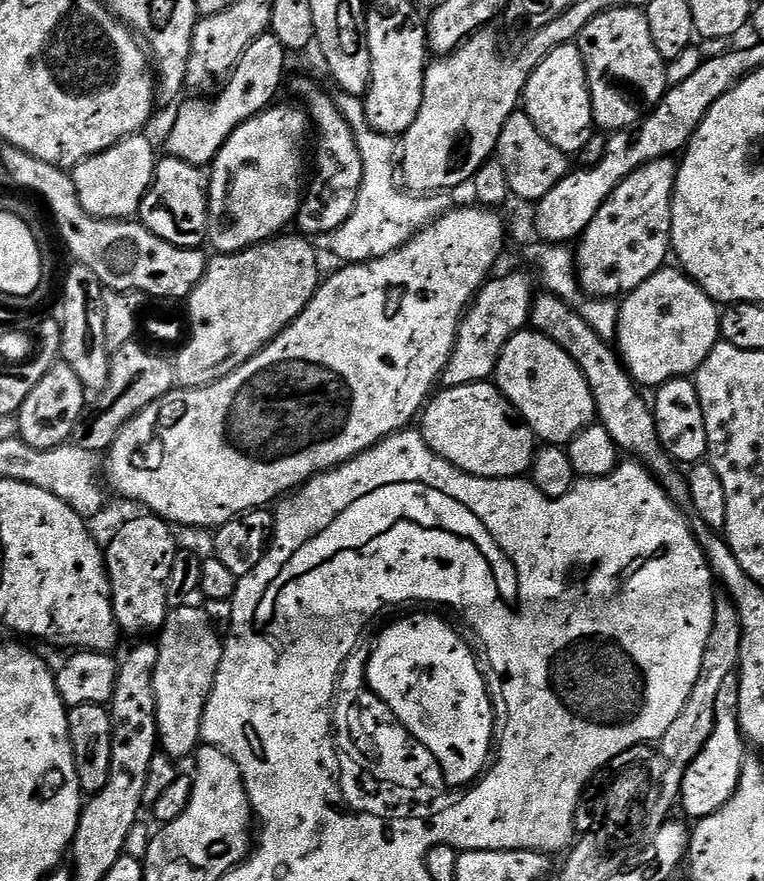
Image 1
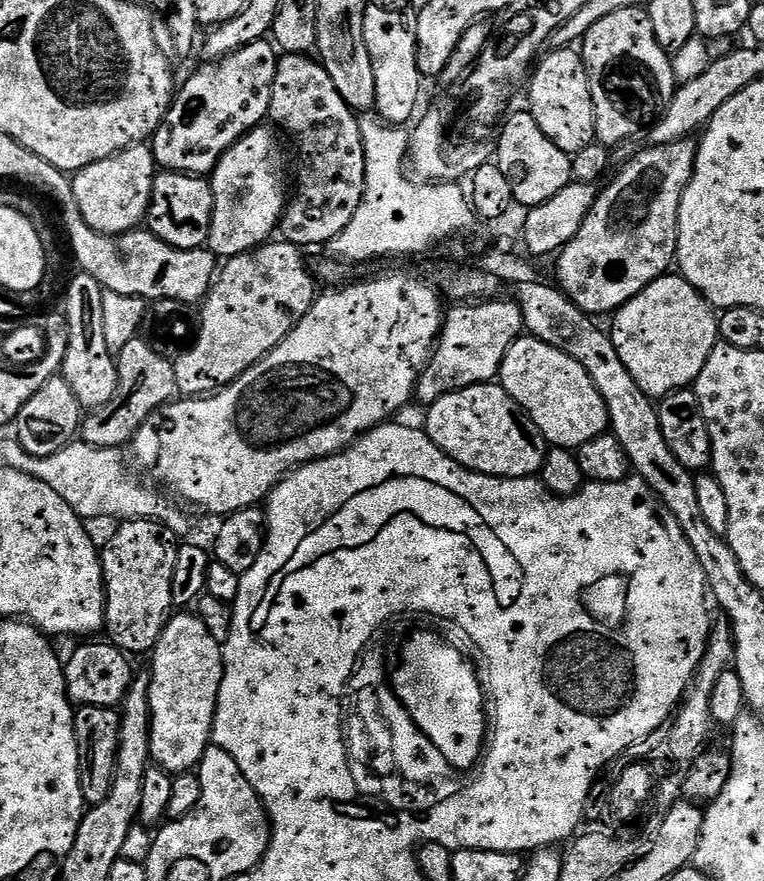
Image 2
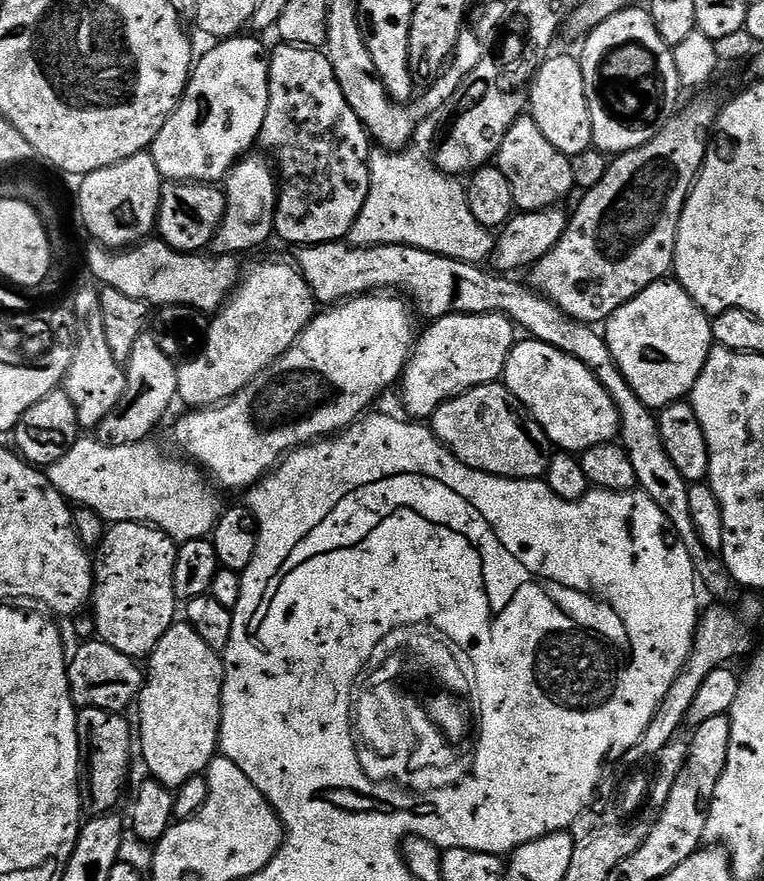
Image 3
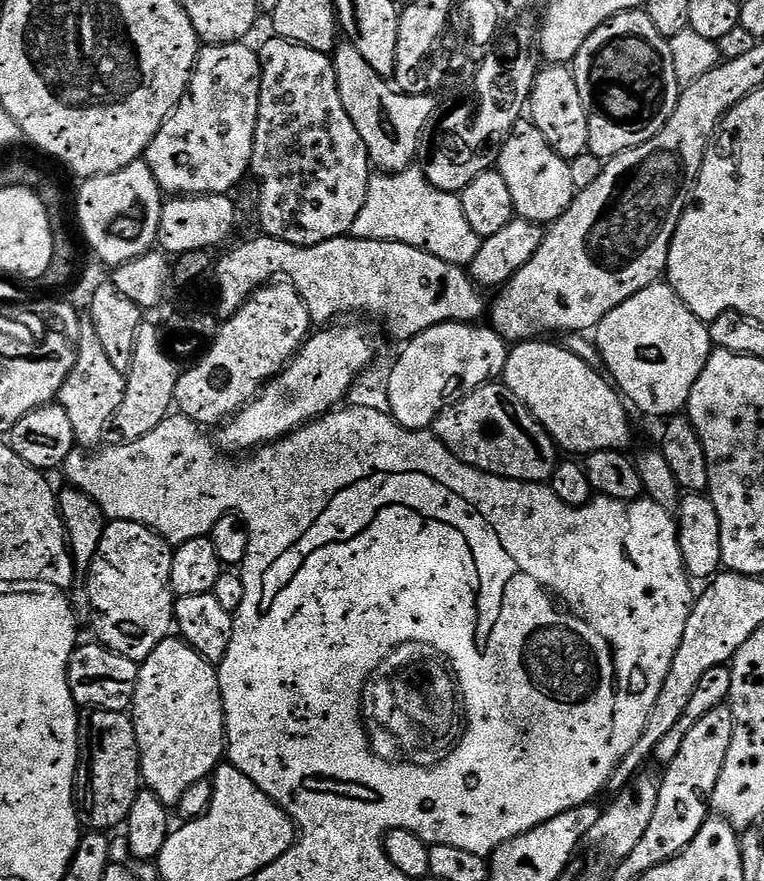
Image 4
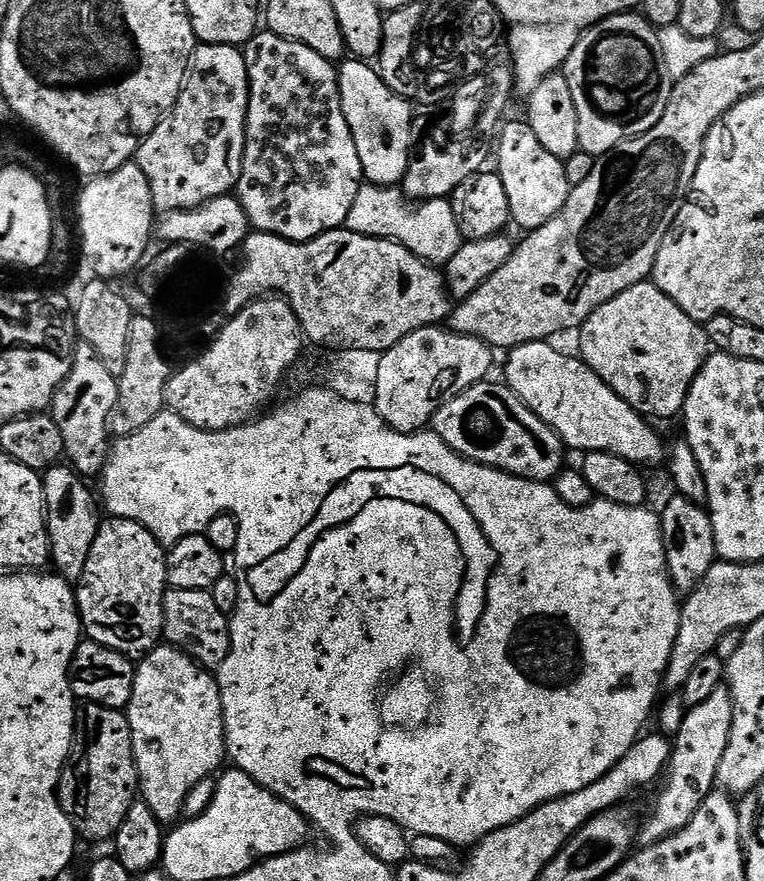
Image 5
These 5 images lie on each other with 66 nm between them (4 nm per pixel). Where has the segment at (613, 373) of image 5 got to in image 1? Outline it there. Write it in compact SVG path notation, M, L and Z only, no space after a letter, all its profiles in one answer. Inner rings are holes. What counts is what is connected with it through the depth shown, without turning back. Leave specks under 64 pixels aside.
M665 266L646 278L620 304L620 321L614 337L618 355L637 385L648 390L671 380L691 377L720 340L721 309L716 301L683 271L673 268Z

